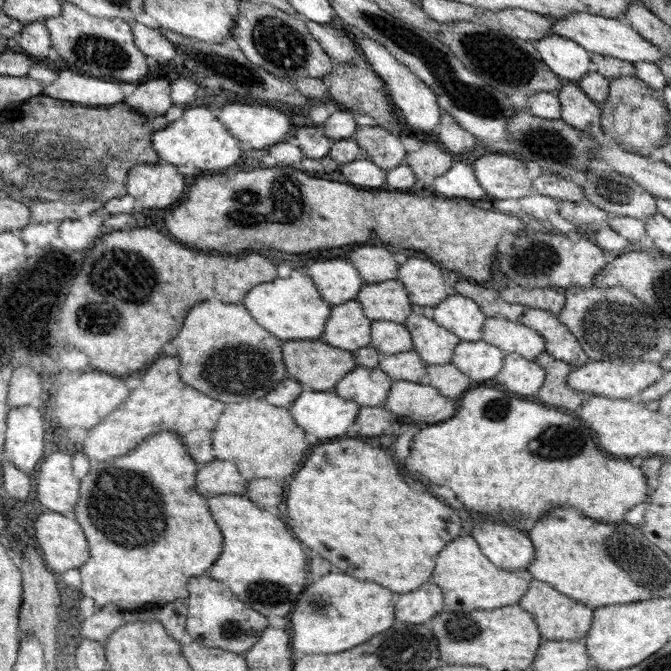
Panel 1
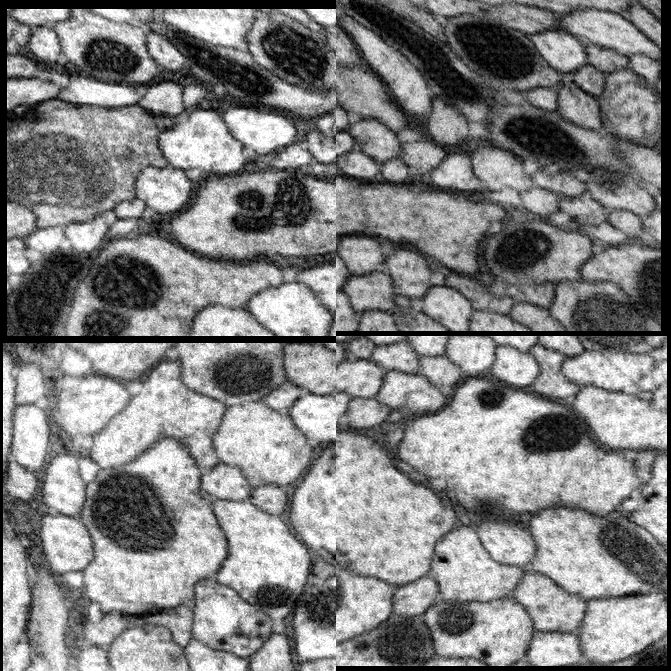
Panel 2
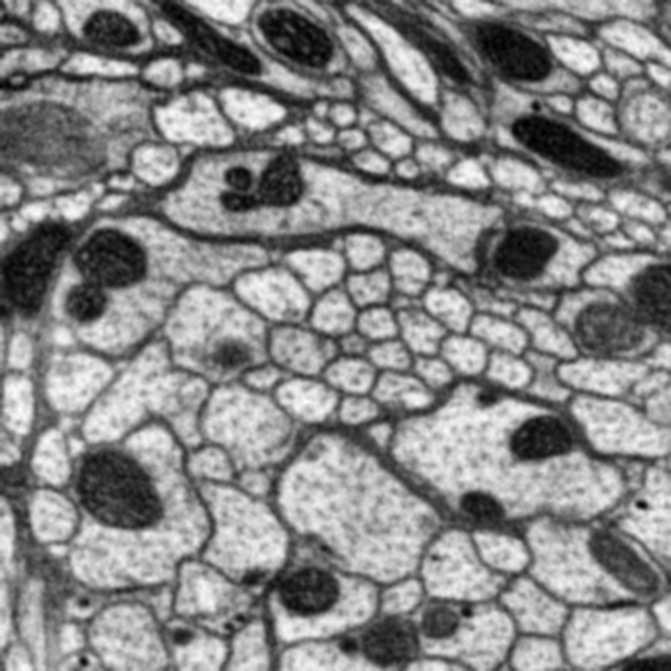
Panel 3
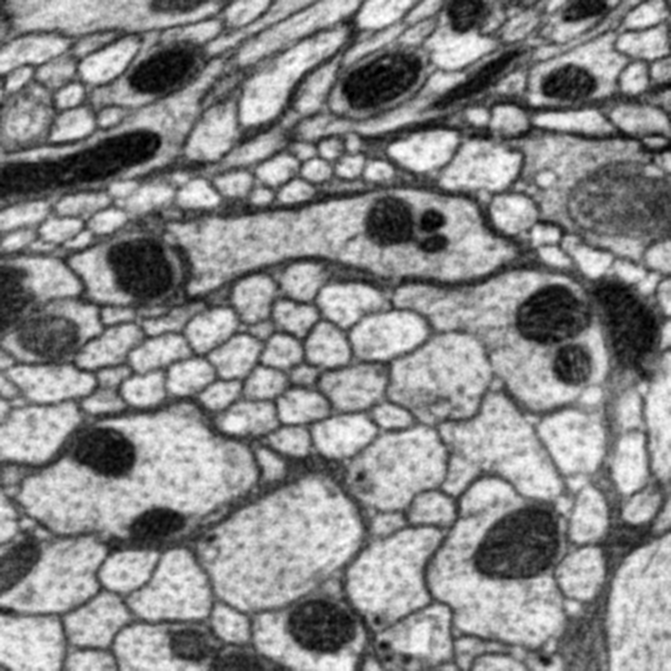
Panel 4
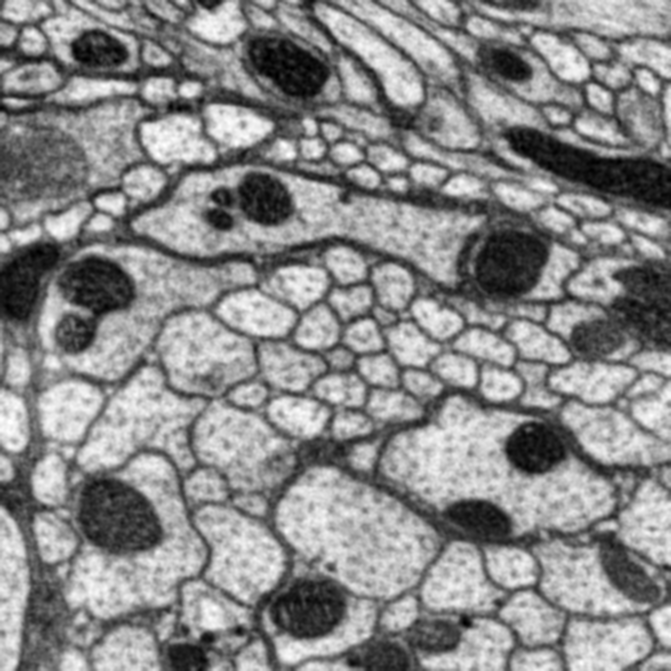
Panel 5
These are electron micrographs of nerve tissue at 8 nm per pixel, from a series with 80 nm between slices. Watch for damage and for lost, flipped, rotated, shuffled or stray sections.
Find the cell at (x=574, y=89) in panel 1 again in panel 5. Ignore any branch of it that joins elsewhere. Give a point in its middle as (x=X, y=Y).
(x=604, y=130)

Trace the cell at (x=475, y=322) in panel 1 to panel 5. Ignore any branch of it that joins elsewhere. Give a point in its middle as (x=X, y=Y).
(x=442, y=323)

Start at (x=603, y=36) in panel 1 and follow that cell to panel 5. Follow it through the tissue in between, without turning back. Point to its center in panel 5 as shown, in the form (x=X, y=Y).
(x=667, y=61)

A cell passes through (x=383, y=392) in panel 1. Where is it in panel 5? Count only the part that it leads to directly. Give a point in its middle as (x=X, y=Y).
(x=342, y=390)

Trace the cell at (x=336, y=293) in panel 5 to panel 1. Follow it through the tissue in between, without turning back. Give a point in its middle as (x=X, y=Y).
(x=390, y=301)

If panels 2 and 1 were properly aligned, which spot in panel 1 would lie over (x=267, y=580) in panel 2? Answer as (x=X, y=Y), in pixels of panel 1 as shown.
(x=260, y=577)

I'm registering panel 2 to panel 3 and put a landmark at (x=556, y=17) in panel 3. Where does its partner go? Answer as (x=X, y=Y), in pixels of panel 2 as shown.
(x=539, y=15)

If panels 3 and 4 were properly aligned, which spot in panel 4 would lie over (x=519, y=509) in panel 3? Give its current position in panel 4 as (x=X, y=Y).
(x=115, y=523)

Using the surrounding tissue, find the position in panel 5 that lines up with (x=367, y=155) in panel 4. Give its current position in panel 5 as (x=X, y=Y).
(x=296, y=135)

